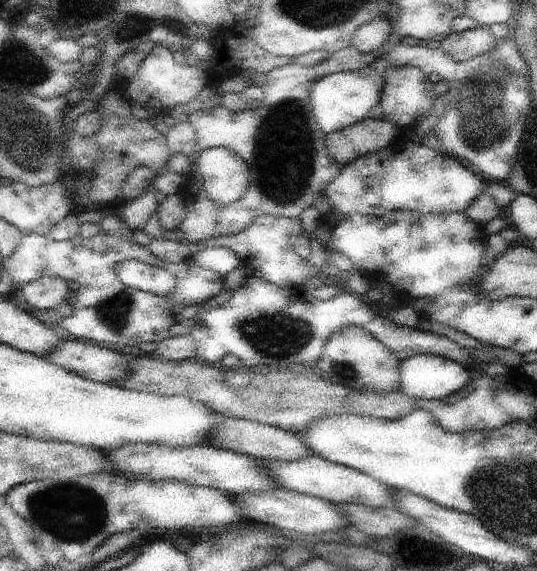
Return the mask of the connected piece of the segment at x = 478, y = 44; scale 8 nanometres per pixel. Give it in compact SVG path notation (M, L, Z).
M478 26L462 33L453 31L446 39L437 43L458 62L467 62L473 57L488 54L498 44L490 26Z

